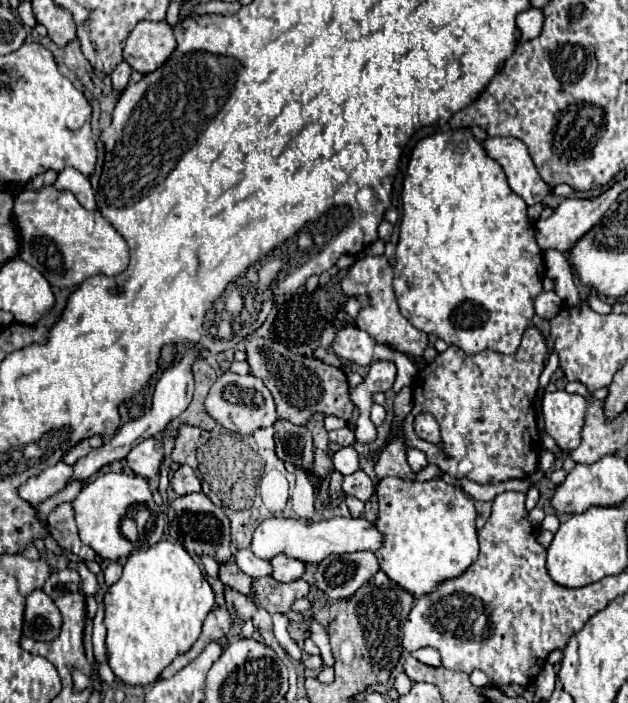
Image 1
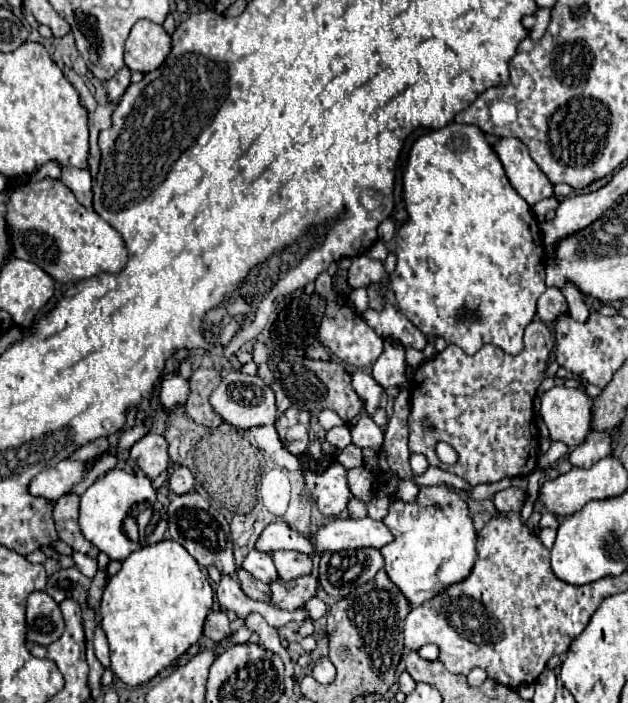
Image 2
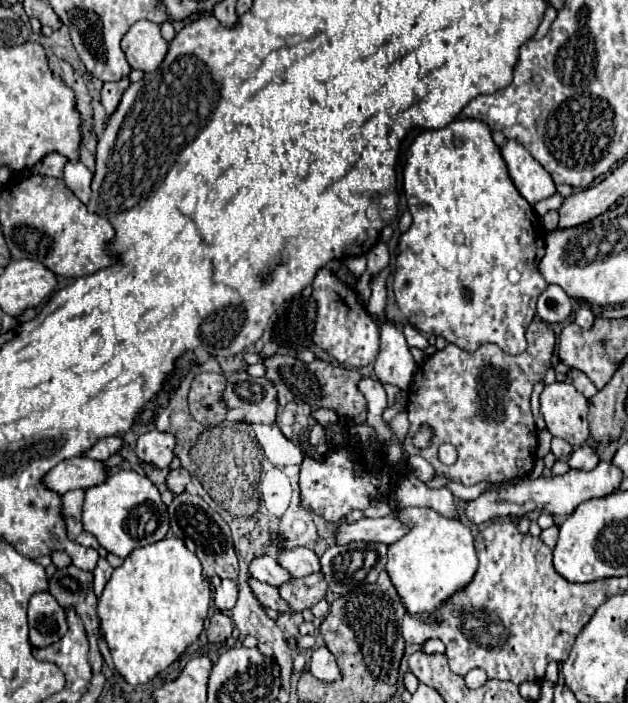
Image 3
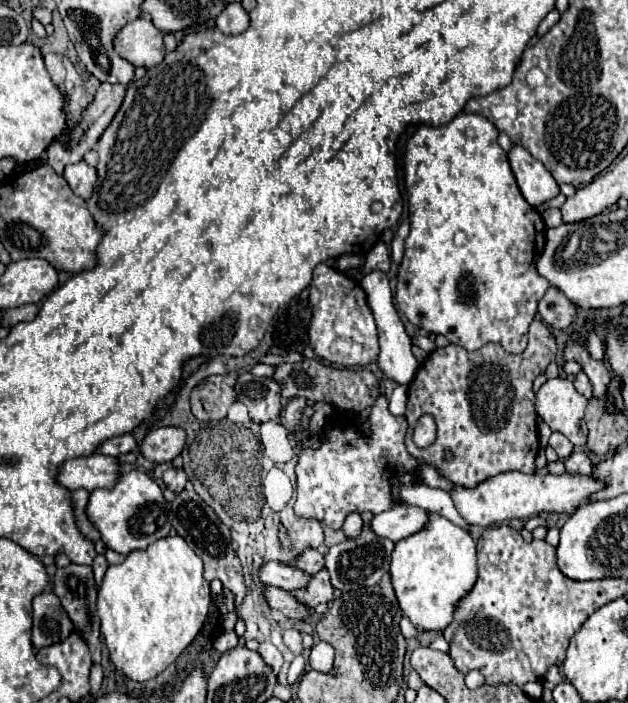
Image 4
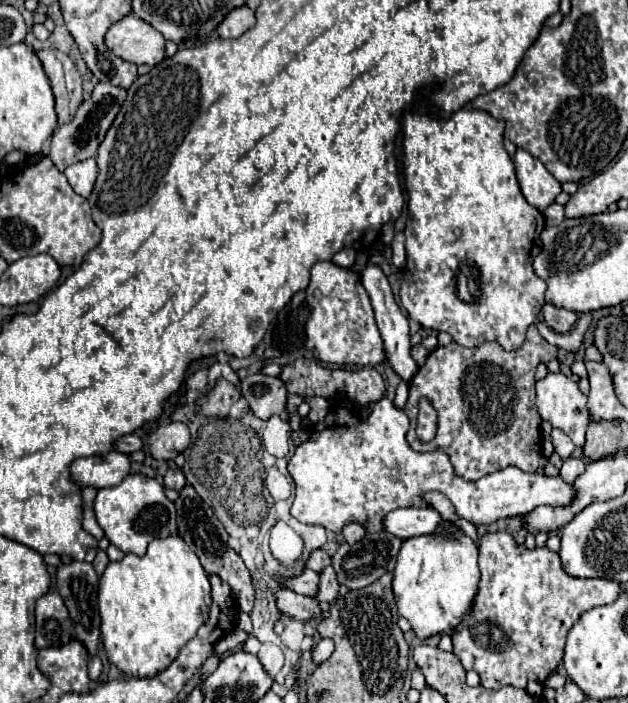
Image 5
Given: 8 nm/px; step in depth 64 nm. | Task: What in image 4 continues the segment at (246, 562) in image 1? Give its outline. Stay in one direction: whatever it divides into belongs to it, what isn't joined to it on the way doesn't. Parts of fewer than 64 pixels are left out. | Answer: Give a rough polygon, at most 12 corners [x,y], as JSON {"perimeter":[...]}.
{"perimeter":[[276,562],[262,564],[262,584],[284,590],[302,588],[308,574]]}

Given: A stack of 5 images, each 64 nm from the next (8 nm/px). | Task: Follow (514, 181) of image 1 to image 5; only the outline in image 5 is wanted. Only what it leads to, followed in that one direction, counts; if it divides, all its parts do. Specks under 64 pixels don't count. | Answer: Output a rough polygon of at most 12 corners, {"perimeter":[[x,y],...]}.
{"perimeter":[[518,148],[514,166],[520,190],[546,210],[560,182],[530,152]]}

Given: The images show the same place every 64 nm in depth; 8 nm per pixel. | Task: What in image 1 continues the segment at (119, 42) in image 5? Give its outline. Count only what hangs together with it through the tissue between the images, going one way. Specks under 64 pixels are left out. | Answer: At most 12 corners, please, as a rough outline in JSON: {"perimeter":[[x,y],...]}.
{"perimeter":[[166,20],[140,22],[124,60],[150,74],[168,60],[176,36]]}

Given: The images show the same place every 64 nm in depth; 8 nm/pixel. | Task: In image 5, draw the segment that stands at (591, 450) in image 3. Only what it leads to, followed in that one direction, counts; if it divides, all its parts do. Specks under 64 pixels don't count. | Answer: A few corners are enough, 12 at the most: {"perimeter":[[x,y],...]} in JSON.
{"perimeter":[[570,456],[560,468],[560,476],[574,482],[586,470],[584,458]]}

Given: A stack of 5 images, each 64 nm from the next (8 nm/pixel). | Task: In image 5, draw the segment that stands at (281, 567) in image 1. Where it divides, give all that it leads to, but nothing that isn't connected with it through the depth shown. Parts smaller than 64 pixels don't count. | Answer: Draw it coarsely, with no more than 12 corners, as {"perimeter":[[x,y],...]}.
{"perimeter":[[314,550],[306,568],[322,572],[330,564],[324,550]]}

